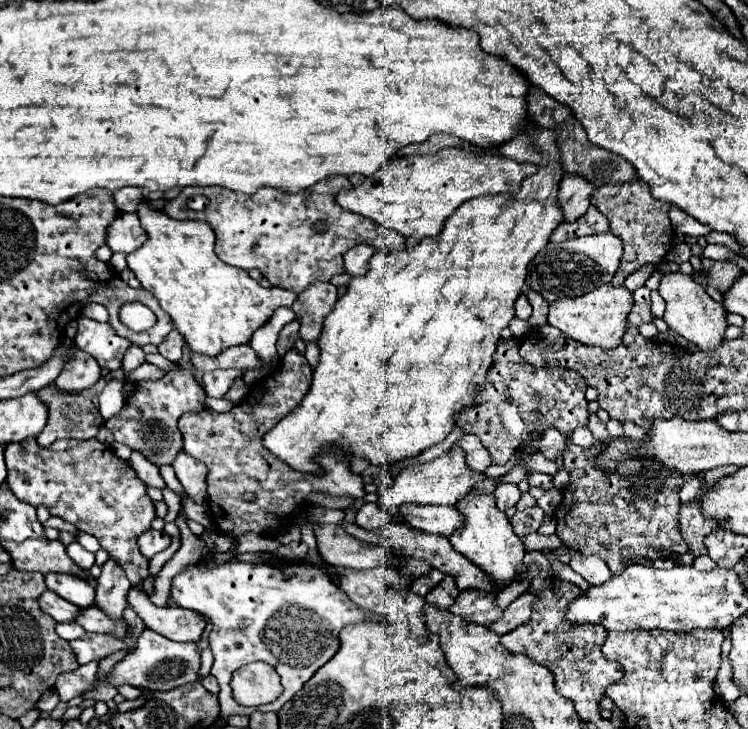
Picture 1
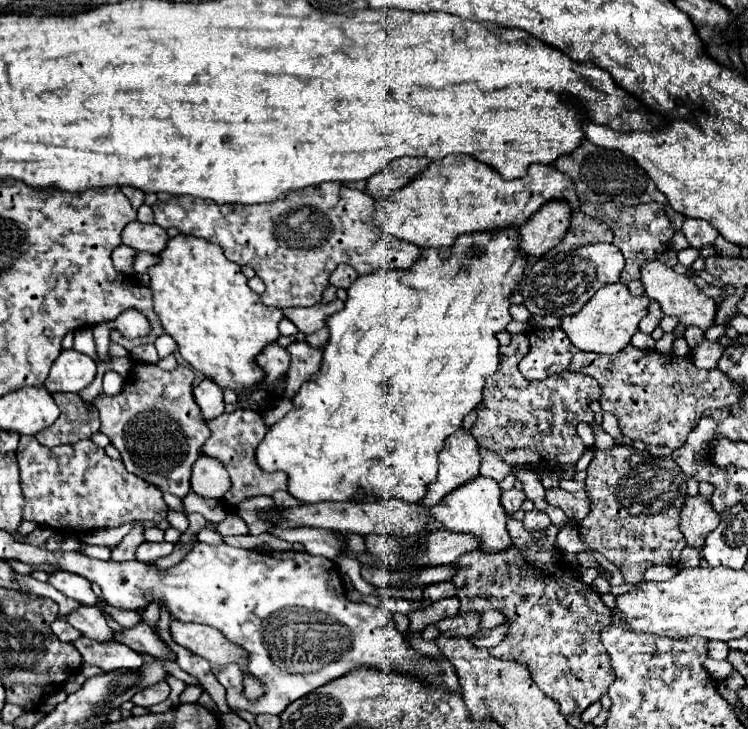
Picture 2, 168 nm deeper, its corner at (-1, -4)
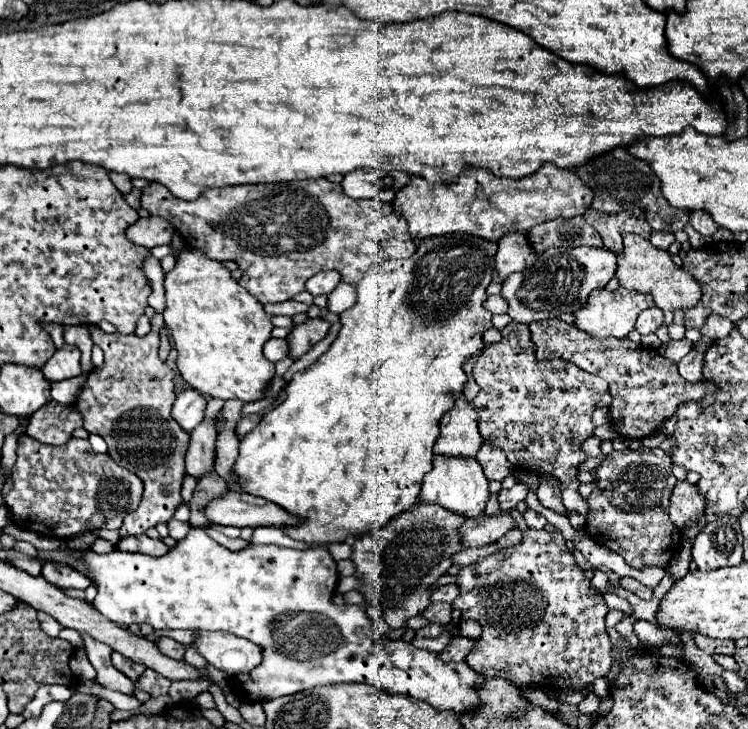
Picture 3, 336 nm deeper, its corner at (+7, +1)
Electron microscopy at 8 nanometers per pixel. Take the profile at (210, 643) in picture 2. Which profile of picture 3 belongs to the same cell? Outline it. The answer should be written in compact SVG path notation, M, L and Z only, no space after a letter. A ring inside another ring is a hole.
M203 631L199 633L195 645L211 665L227 671L229 675L247 673L263 661L263 651L259 645L233 633Z

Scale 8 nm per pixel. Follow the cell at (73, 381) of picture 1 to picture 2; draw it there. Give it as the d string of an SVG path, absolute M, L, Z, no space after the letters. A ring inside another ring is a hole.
M63 350L51 366L45 388L49 392L81 392L83 388L91 386L95 374L97 364L89 356L77 350Z

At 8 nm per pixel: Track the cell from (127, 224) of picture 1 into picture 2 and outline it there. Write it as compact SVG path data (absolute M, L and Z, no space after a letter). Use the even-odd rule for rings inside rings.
M133 220L123 228L121 242L133 250L147 250L151 254L157 254L165 248L169 236L167 232L157 224L143 224L139 220Z

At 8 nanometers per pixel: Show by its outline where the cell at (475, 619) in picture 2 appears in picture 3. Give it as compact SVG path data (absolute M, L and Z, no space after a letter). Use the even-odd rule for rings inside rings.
M429 623L427 627L423 627L423 629L419 629L419 631L415 633L415 637L413 637L411 643L413 643L415 647L423 647L423 649L427 649L427 651L439 653L439 651L443 651L443 647L445 647L449 641L451 641L451 637L449 637L449 633L445 631L445 627L437 625L437 623Z

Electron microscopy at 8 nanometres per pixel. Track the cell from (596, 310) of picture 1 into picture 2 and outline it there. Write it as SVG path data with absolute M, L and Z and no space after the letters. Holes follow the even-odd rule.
M605 284L595 296L573 316L561 318L561 330L569 336L569 340L585 350L585 352L599 352L599 354L615 354L623 350L631 336L637 332L639 320L647 314L647 296L631 296L627 286L623 284Z

